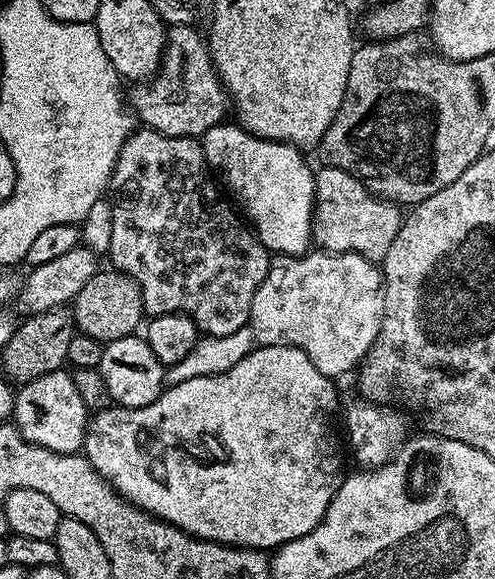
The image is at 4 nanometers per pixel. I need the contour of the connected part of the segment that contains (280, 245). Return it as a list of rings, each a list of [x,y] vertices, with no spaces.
[[[234,121],[208,129],[200,142],[207,164],[222,174],[221,182],[238,198],[237,206],[244,215],[246,210],[245,218],[266,250],[280,255],[307,254],[312,247],[316,175],[306,164],[305,154],[291,143],[261,139]]]

